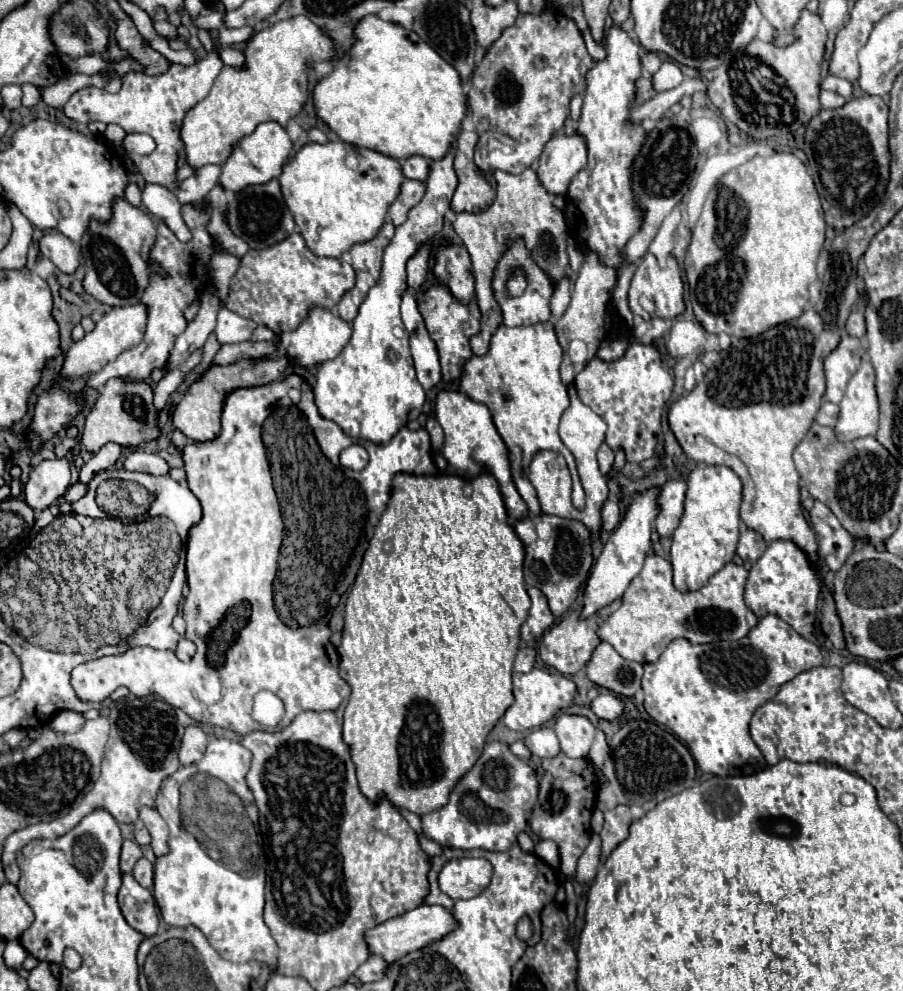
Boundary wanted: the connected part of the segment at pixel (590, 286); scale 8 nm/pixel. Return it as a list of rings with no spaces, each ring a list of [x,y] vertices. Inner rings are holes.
[[[592,250],[586,252],[584,264],[582,264],[580,274],[578,274],[576,284],[574,284],[570,306],[564,312],[564,316],[555,324],[556,335],[560,338],[563,351],[572,361],[568,360],[562,366],[564,384],[572,384],[572,380],[574,380],[576,372],[574,372],[572,363],[578,370],[581,370],[597,354],[598,346],[604,338],[604,314],[606,314],[608,304],[610,304],[610,292],[616,284],[616,278],[618,278],[618,268],[604,264],[600,260],[600,256],[596,256],[596,252],[592,252]]]

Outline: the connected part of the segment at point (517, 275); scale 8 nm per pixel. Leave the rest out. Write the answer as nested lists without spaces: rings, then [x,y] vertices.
[[[512,268],[512,276],[508,278],[508,284],[506,284],[508,296],[520,296],[526,286],[528,286],[528,276],[524,276],[524,270]]]

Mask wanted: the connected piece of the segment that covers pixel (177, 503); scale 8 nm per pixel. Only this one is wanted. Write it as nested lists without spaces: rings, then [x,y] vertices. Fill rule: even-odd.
[[[134,472],[134,482],[142,484],[154,494],[148,514],[170,518],[176,524],[181,540],[186,542],[190,526],[198,524],[202,518],[200,502],[190,488],[174,482],[170,476],[148,476],[140,472]]]

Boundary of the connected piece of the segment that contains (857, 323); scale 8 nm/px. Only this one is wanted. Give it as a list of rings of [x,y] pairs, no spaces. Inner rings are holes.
[[[852,312],[848,322],[846,322],[846,332],[850,336],[862,338],[866,334],[866,324],[864,324],[864,314],[862,312]]]

